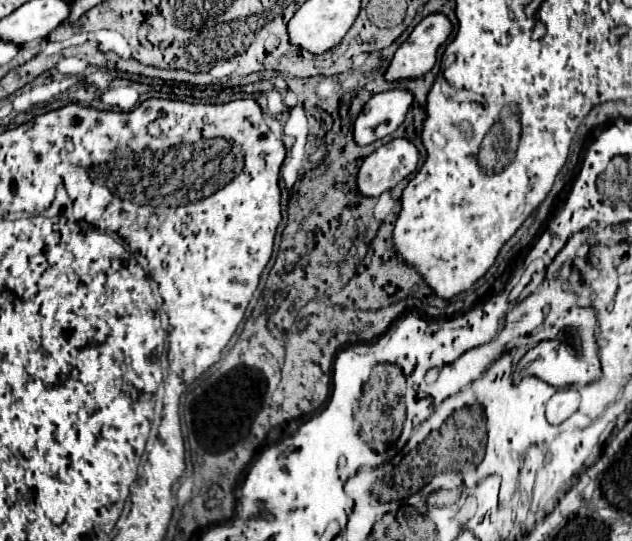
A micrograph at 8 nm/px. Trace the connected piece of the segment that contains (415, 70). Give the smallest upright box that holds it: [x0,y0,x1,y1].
[385,12,453,80]

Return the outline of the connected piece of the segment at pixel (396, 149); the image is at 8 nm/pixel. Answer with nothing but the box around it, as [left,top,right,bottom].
[357,138,419,196]

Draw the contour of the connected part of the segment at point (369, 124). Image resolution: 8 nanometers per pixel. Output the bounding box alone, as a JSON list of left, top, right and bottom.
[355,88,413,146]

